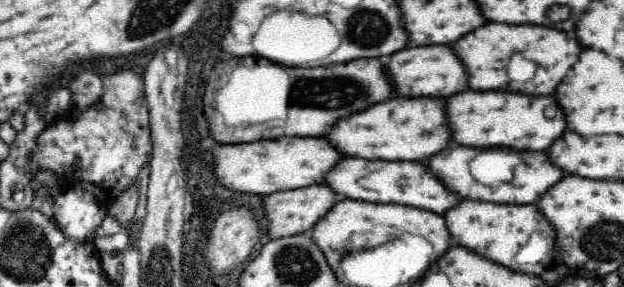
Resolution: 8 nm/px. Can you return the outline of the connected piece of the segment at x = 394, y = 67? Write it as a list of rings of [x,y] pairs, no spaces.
[[[430,45],[430,47],[412,47],[402,49],[390,55],[386,63],[386,73],[394,85],[394,91],[406,97],[436,97],[436,95],[454,95],[466,89],[466,69],[462,67],[460,59],[454,55],[450,47],[444,45]]]

